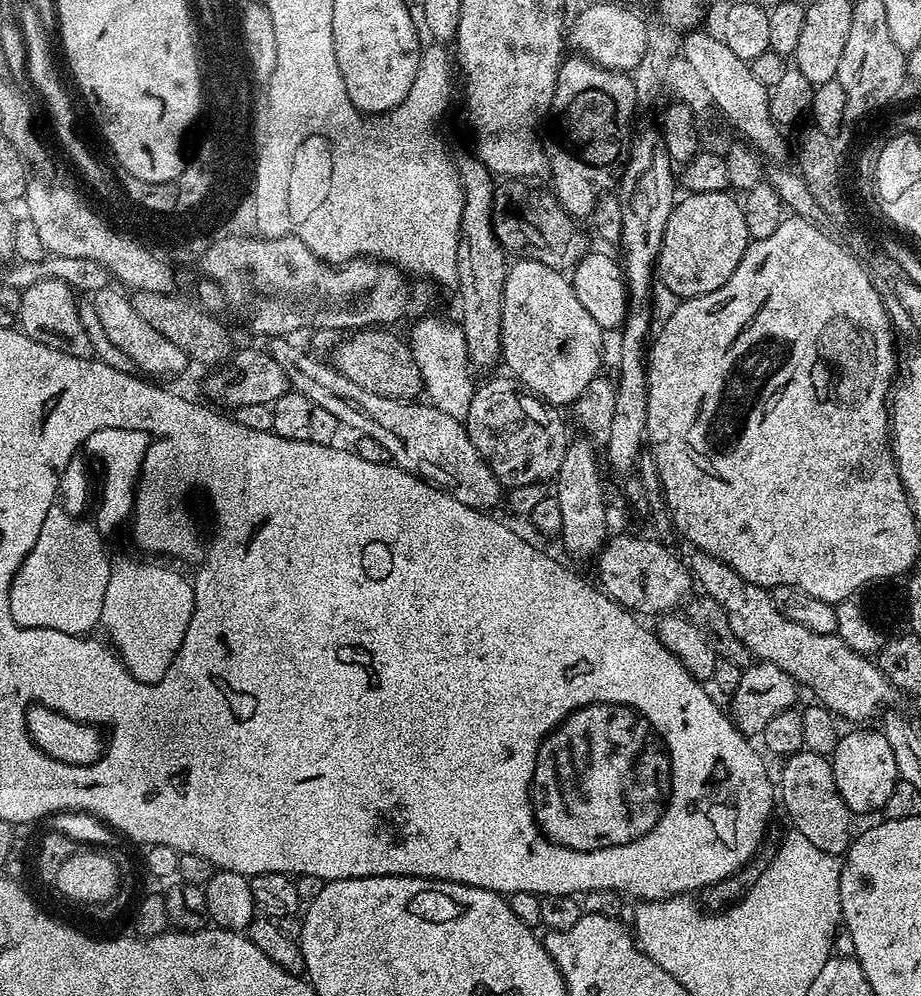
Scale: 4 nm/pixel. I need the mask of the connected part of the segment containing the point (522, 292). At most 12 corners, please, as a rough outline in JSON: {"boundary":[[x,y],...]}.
{"boundary":[[511,265],[500,302],[507,371],[552,406],[601,375],[602,330],[572,281]]}

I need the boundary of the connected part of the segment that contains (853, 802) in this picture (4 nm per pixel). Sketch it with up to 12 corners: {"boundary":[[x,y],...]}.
{"boundary":[[845,731],[830,759],[849,812],[879,813],[898,769],[883,731]]}

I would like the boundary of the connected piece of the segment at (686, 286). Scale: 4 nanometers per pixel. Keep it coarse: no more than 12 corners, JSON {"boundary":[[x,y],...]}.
{"boundary":[[731,191],[672,205],[654,268],[676,298],[710,294],[749,243]]}

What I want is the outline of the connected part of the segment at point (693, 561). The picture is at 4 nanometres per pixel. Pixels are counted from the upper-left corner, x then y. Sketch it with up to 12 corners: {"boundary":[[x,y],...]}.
{"boundary":[[689,547],[699,591],[734,638],[837,717],[875,714],[890,685],[835,634],[797,627],[769,589]]}

